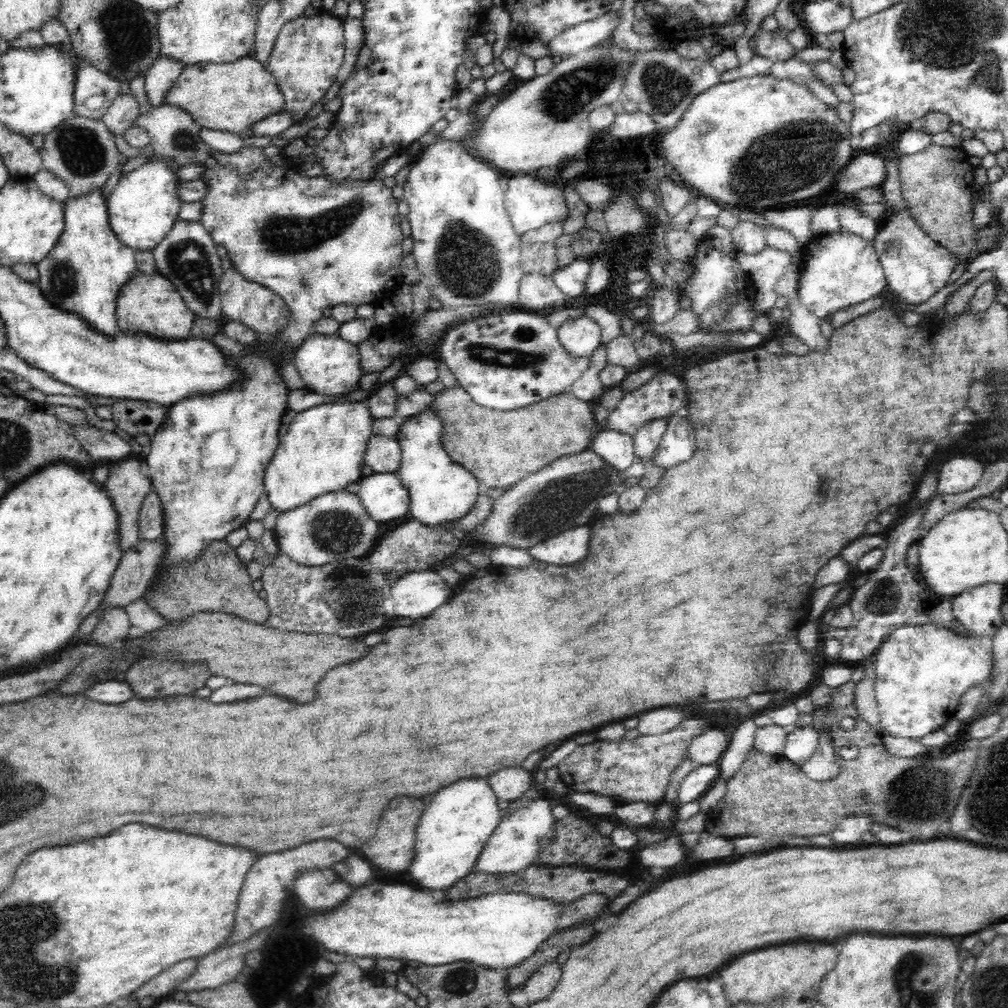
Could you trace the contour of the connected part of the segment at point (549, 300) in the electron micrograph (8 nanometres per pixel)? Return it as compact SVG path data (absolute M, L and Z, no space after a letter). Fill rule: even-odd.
M524 274L519 285L519 305L524 310L558 310L574 304L570 298L561 292L550 276L540 274Z

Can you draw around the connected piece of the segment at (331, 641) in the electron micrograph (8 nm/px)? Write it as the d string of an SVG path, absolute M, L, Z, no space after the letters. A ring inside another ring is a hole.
M200 612L198 616L192 616L184 622L176 624L166 624L150 634L146 634L146 640L142 642L142 656L168 656L174 660L184 660L184 662L208 662L210 672L216 676L226 676L236 684L256 684L266 688L272 694L296 700L296 702L306 702L310 696L314 696L314 688L318 686L318 680L330 670L336 668L338 664L346 664L346 660L358 660L358 656L366 656L366 644L360 640L348 640L348 638L338 638L338 636L328 636L328 634L302 634L302 632L280 632L281 628L266 628L264 624L248 622L236 615L224 612ZM240 648L254 648L258 652L236 652Z

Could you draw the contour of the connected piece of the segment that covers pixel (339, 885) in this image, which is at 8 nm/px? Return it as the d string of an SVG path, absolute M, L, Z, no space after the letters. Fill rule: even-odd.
M330 868L303 870L302 873L296 874L291 885L294 885L294 890L296 890L294 892L296 898L310 912L332 912L334 908L338 908L338 904L342 904L350 896L350 888L353 888L351 884L338 877L338 874Z

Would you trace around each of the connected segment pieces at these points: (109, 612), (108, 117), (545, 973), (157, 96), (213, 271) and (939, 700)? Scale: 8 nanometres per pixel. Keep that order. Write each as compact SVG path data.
M108 605L98 614L98 626L92 632L92 640L98 646L112 646L116 640L124 640L130 632L129 616L124 608Z
M130 91L124 96L118 94L101 119L113 136L124 136L139 114L138 101Z
M552 958L550 962L542 964L522 986L522 990L528 996L529 1004L532 1005L535 1001L548 996L558 986L560 978L561 968L557 963L557 958Z
M158 58L146 72L145 91L149 104L154 108L159 107L164 95L169 88L174 86L182 71L185 70L183 64L176 63L175 60Z
M179 218L170 232L152 250L158 273L173 282L180 292L186 306L196 317L214 321L220 328L224 321L220 293L220 280L223 274L222 262L217 254L216 245L209 232L203 229L199 221L183 221Z
M916 624L902 625L890 632L882 641L876 654L875 695L881 716L882 734L895 738L918 739L943 728L948 720L954 717L960 698L970 686L984 684L990 680L992 648L982 646L980 638L975 635L962 635L945 625Z

